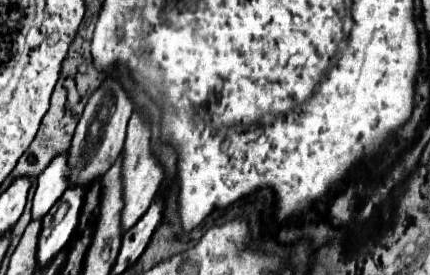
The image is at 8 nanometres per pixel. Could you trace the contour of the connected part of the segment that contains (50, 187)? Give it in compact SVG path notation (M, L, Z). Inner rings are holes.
M69 151L61 153L37 177L37 189L33 197L33 219L43 217L67 189L67 157Z

